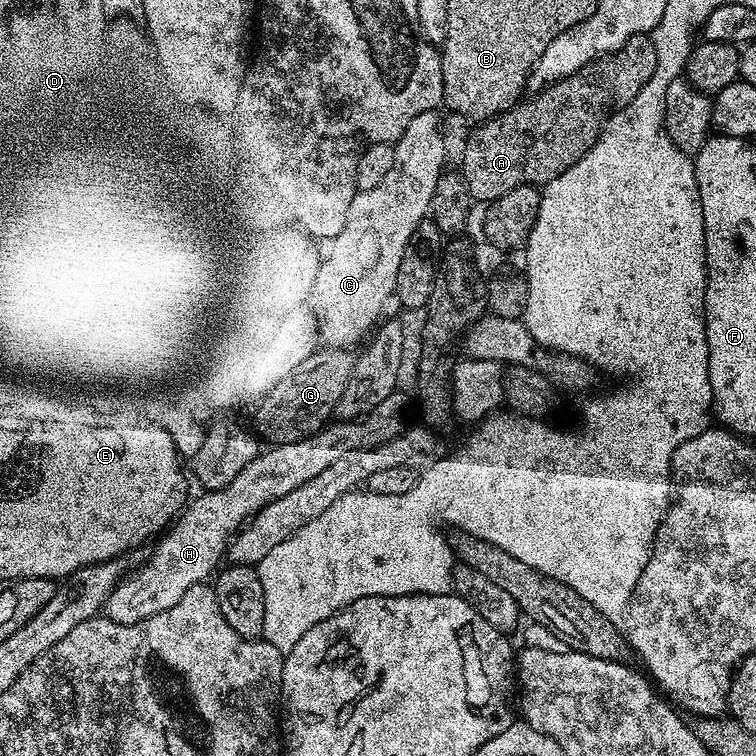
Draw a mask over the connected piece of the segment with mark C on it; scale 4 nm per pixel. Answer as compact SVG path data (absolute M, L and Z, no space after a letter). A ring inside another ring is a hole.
M423 112L418 114L418 118L411 120L410 126L406 126L406 130L394 145L396 153L394 166L390 166L390 174L386 174L386 178L382 178L382 182L378 182L374 190L357 191L354 202L350 202L350 210L346 214L342 231L327 245L328 252L326 248L323 253L318 274L312 283L313 300L310 308L314 313L319 339L327 347L352 348L355 340L381 319L380 311L383 310L384 303L393 299L398 266L402 266L402 254L416 227L429 215L434 186L438 186L438 178L446 168L444 136L440 133L438 117L436 112Z

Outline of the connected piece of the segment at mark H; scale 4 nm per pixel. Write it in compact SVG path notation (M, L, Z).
M395 390L389 394L384 402L363 419L329 422L320 431L315 432L313 436L308 436L305 440L265 447L260 455L254 458L254 462L250 462L250 466L246 466L242 470L242 474L238 474L238 478L234 478L234 482L230 482L230 486L226 486L224 491L201 491L200 497L196 501L193 499L181 511L171 527L159 539L160 545L153 550L152 557L137 572L129 571L124 579L116 585L115 590L109 594L108 601L104 604L104 612L108 619L119 624L133 624L142 622L154 614L162 614L162 610L170 610L170 606L174 606L178 602L178 598L182 598L182 594L186 594L186 590L190 590L190 586L207 581L217 571L218 565L221 563L221 561L219 562L220 556L222 560L233 533L260 509L266 507L271 500L282 498L282 494L290 494L290 490L298 490L298 486L302 486L302 482L310 482L310 478L322 474L322 470L326 470L326 466L332 465L337 458L343 458L346 454L350 454L352 450L372 448L404 431L406 421L404 421L404 396L401 392Z

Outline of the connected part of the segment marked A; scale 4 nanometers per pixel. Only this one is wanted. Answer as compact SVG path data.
M651 35L635 36L616 52L599 56L566 79L539 89L533 95L536 96L533 100L525 99L508 111L477 123L473 127L476 129L469 134L468 141L464 144L464 168L462 167L462 175L473 201L491 202L502 198L506 190L514 190L527 184L543 186L558 178L558 174L570 170L570 166L574 166L574 162L578 162L578 158L585 156L594 146L594 142L600 137L601 128L608 123L610 117L625 108L634 94L638 94L638 90L642 90L642 86L650 82L650 74L654 74L657 62L658 54L654 54Z

